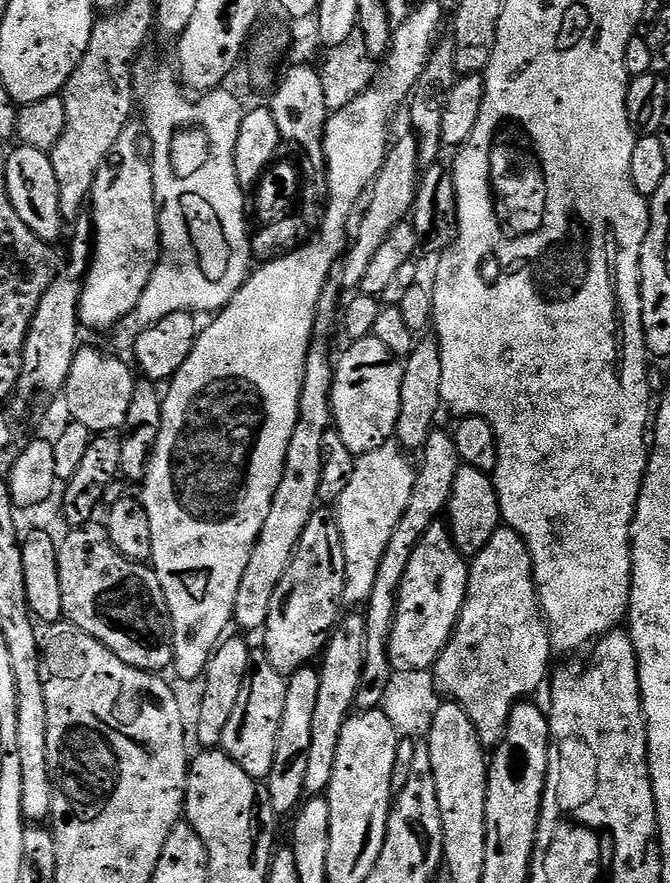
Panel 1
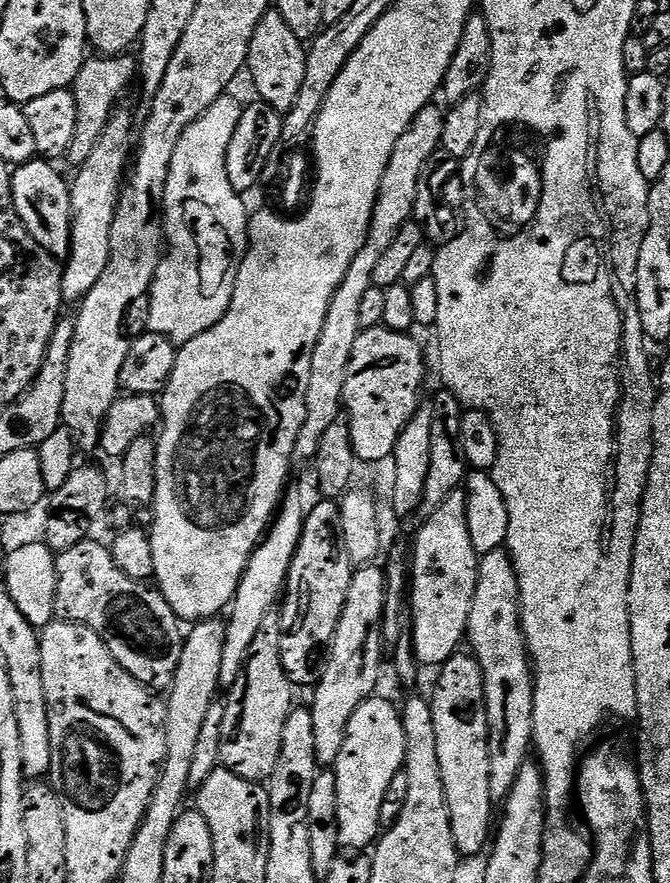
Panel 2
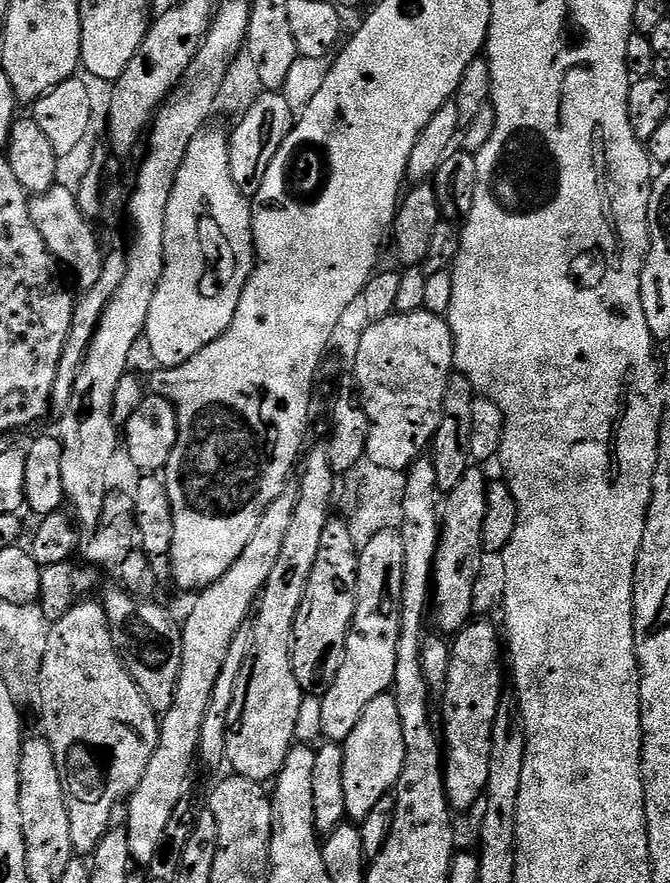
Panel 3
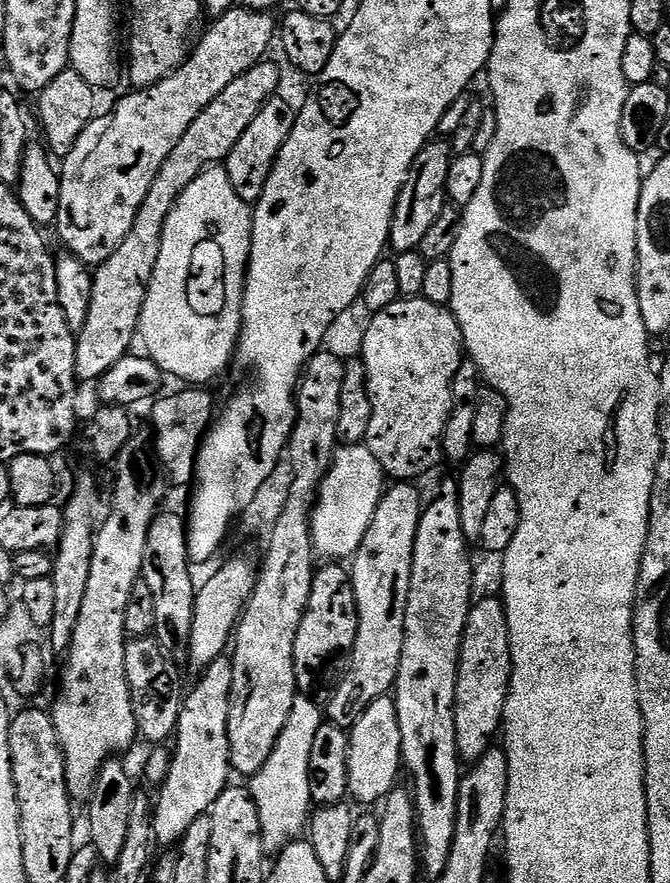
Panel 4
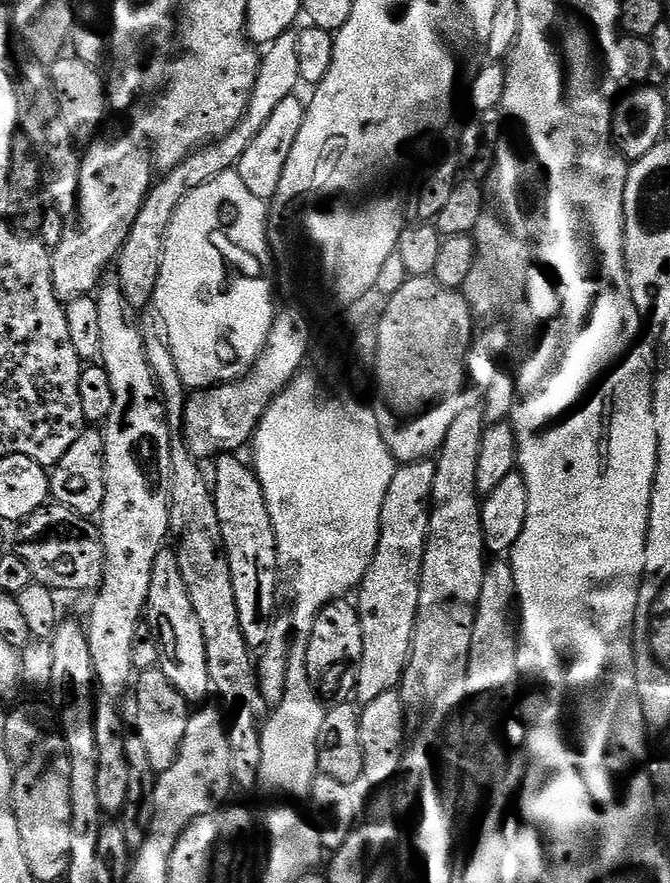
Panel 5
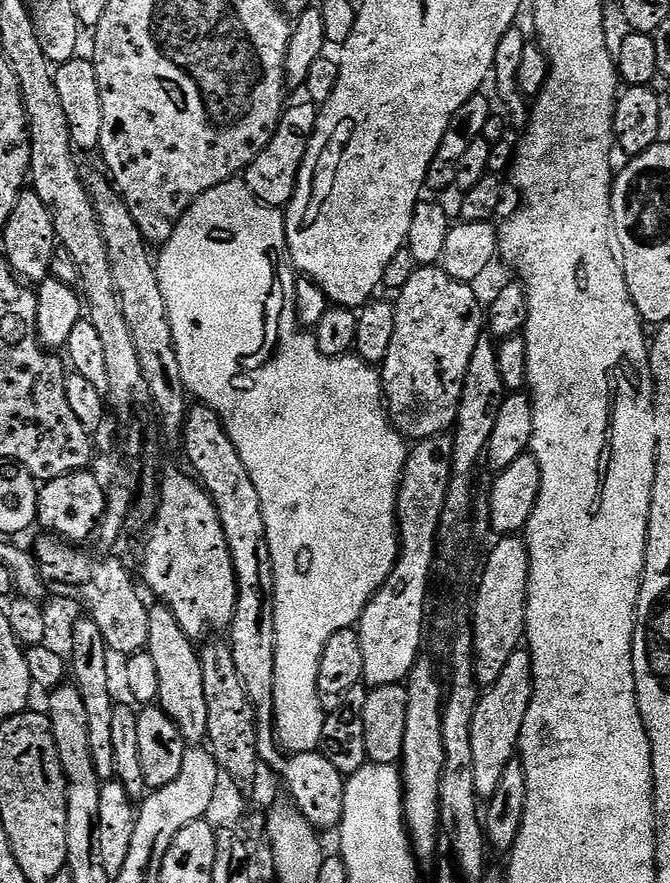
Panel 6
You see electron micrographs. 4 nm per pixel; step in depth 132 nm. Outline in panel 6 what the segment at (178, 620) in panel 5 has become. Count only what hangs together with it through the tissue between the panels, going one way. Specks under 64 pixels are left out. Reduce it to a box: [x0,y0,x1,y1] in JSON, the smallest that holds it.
[146,606,207,746]

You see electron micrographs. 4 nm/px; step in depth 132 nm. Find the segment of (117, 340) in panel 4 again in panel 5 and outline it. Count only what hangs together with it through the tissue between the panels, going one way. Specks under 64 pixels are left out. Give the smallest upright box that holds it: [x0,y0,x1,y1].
[114,31,301,309]

